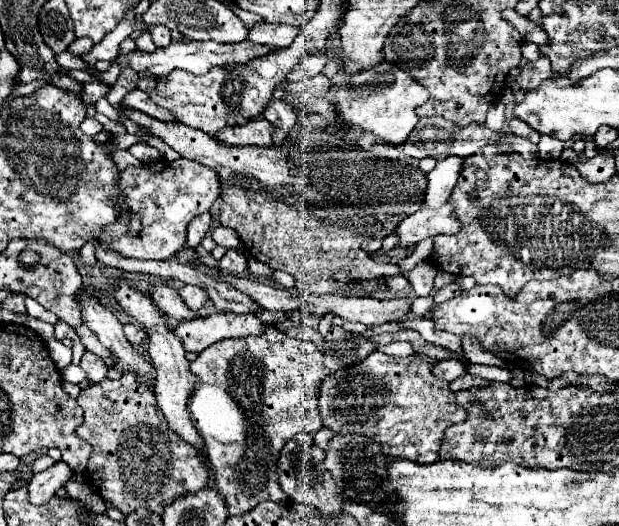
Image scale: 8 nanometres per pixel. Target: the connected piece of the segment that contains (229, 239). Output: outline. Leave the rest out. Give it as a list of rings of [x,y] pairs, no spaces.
[[[217,227],[211,237],[215,239],[217,245],[223,245],[223,247],[227,247],[227,249],[237,249],[237,247],[241,247],[241,241],[239,241],[237,233],[235,233],[233,229],[229,229],[229,227]]]

